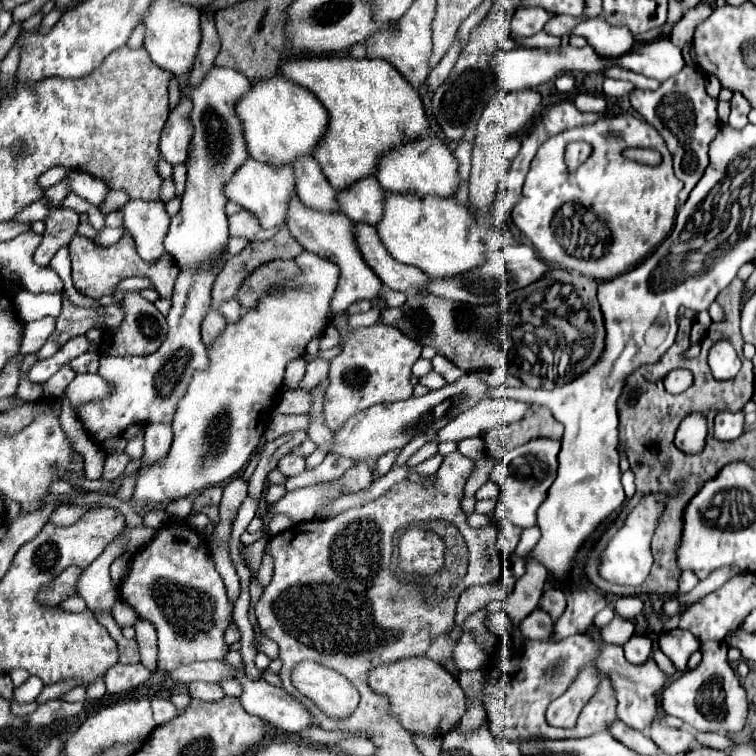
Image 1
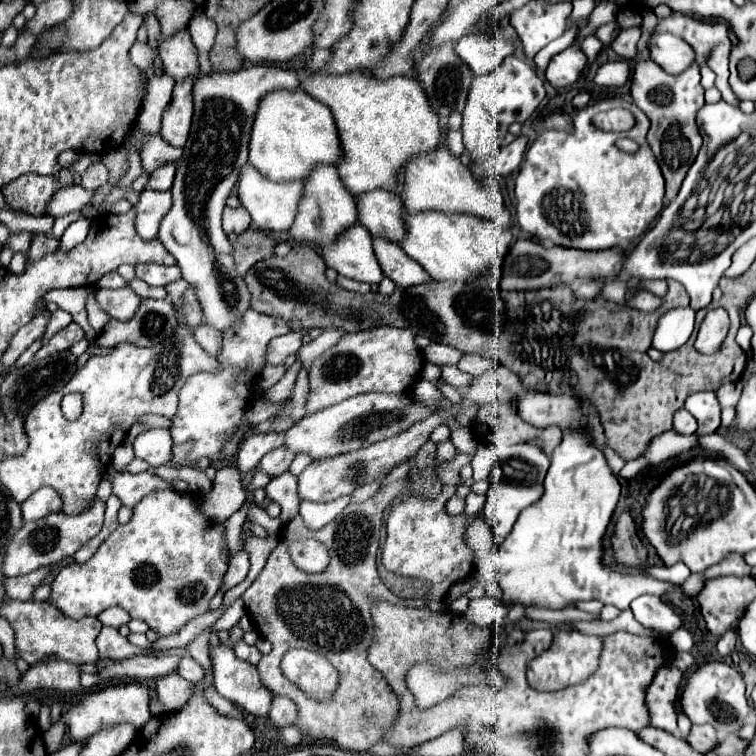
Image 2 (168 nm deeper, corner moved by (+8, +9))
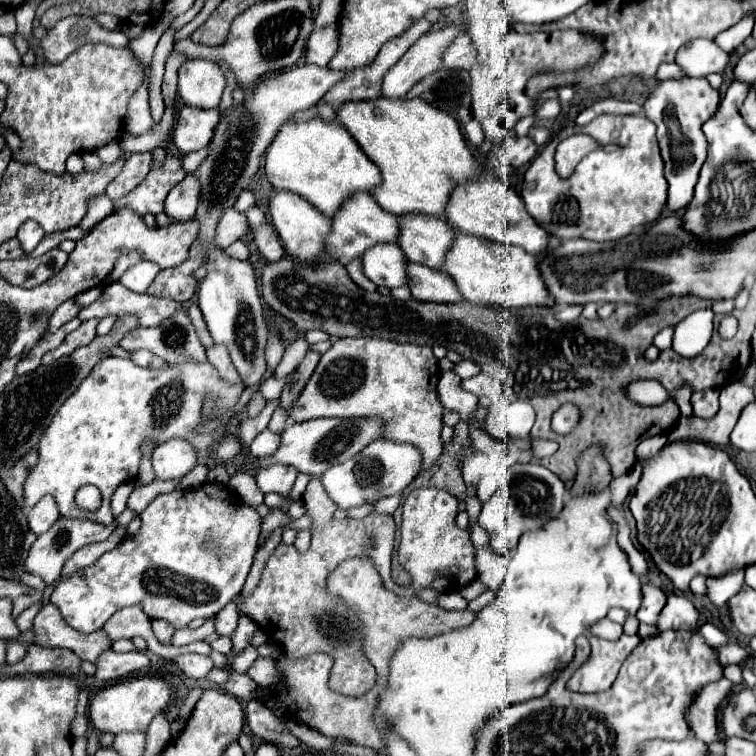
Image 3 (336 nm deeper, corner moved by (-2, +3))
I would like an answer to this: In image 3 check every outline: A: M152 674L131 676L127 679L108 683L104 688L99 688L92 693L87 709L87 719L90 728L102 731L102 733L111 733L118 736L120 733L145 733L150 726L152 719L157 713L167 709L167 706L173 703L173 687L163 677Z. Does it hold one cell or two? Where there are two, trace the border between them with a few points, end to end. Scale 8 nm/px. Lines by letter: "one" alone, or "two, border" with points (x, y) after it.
A: one

